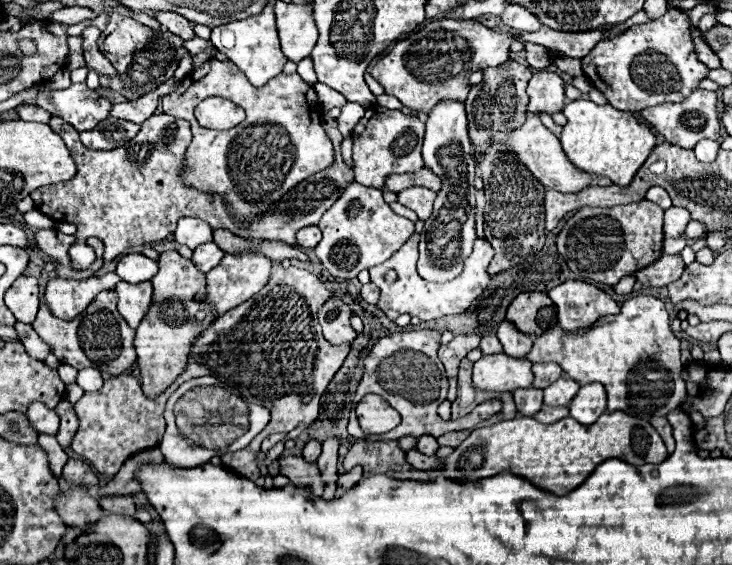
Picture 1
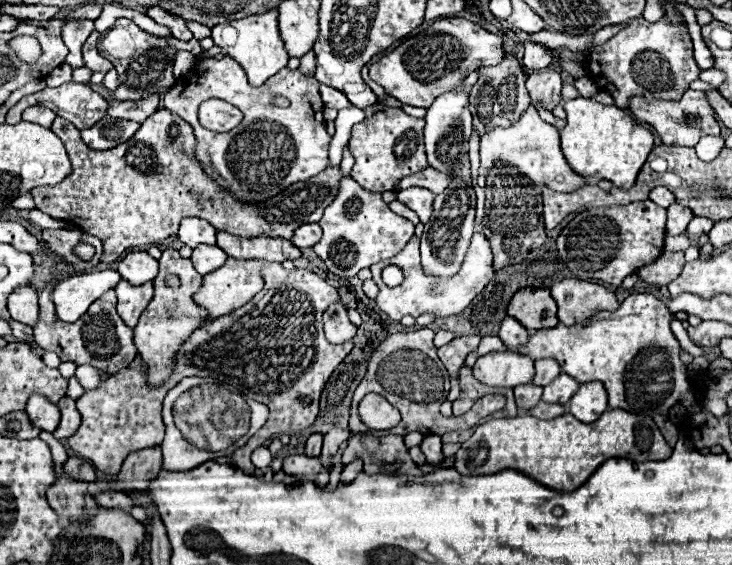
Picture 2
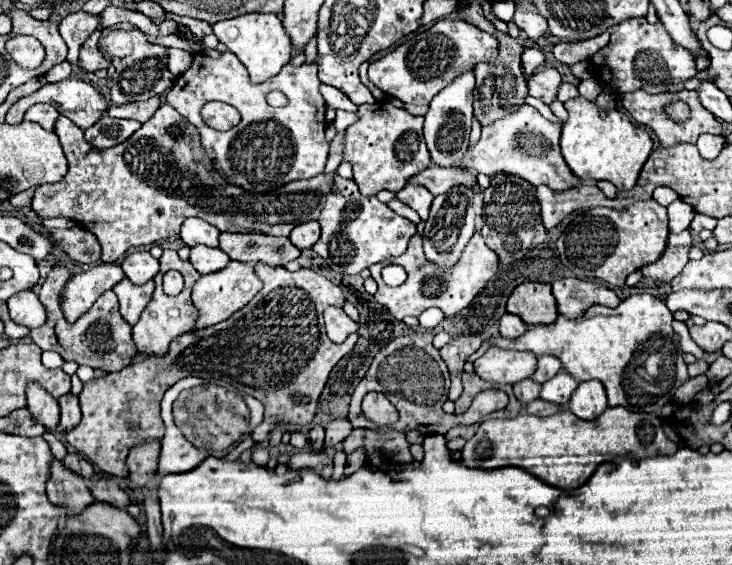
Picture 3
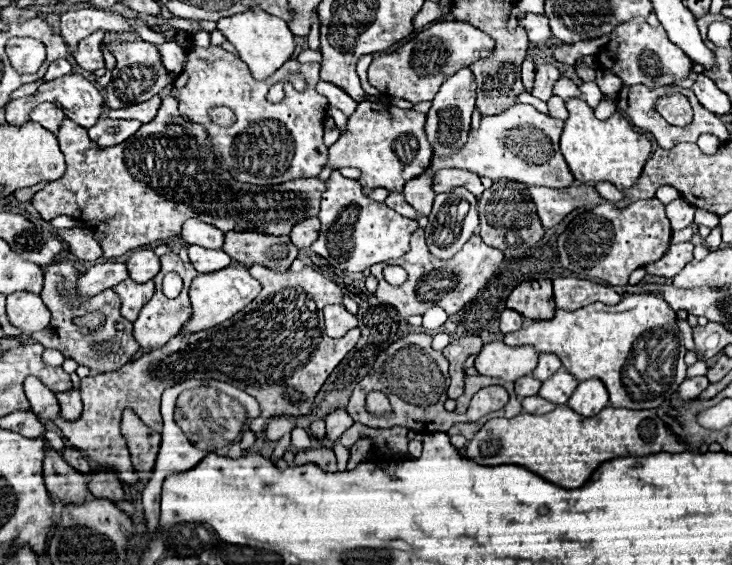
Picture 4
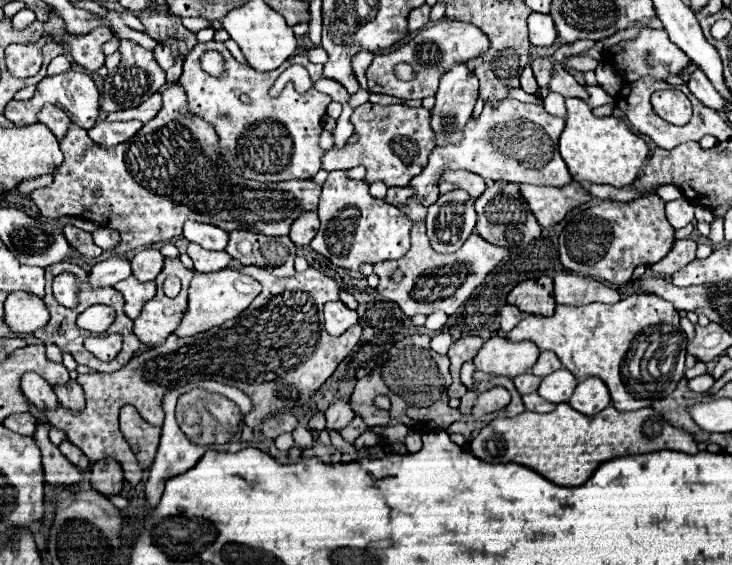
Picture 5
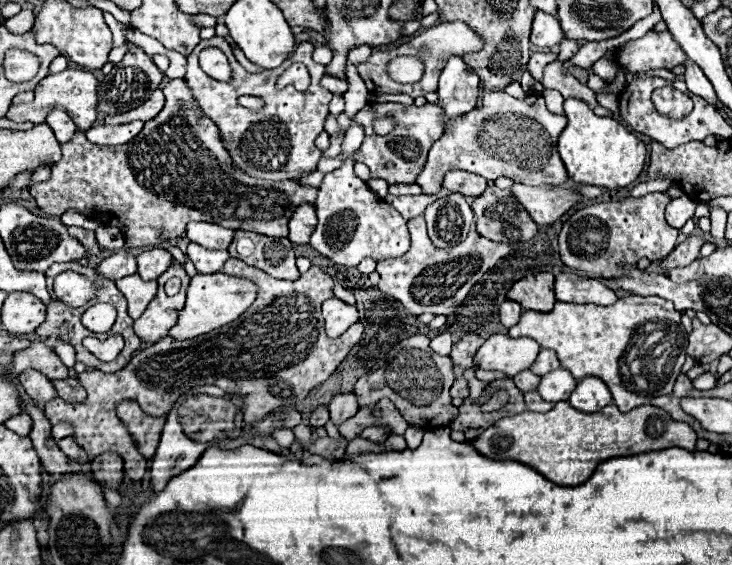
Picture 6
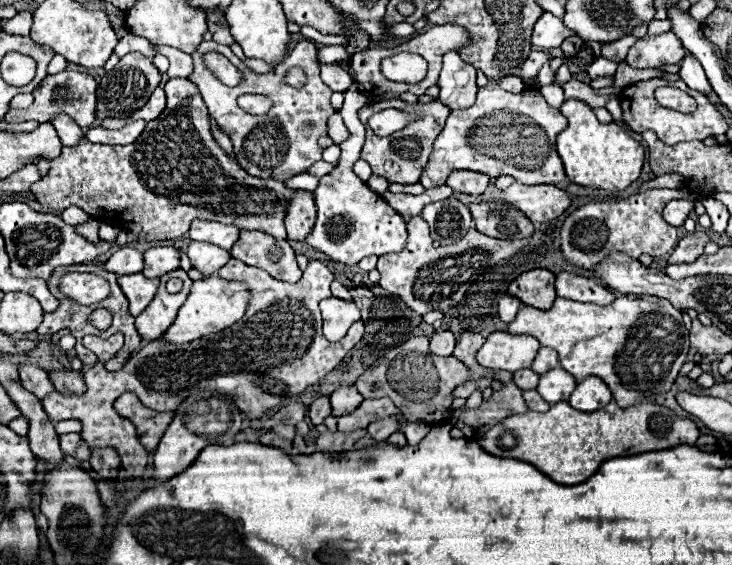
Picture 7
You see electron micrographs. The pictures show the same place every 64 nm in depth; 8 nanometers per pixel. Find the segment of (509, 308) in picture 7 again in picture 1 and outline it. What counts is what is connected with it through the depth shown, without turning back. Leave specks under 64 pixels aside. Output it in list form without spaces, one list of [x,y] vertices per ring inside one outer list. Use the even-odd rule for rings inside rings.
[[[502,322],[496,336],[504,348],[504,354],[508,354],[508,356],[526,356],[532,348],[532,338],[528,334],[520,332],[510,322]]]

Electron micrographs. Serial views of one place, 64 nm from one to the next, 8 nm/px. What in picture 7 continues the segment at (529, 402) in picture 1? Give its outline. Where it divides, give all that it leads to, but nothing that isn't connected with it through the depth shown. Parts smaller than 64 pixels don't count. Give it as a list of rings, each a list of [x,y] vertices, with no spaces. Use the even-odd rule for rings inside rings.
[[[524,368],[524,370],[520,370],[520,372],[514,372],[514,384],[520,388],[520,390],[524,390],[524,388],[536,388],[536,384],[538,384],[538,374],[536,372],[532,372],[530,368]]]

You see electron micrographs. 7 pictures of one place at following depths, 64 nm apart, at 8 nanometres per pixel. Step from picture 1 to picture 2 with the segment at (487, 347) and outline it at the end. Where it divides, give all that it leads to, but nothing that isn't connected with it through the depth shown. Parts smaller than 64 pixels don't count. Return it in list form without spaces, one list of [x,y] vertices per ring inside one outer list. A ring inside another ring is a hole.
[[[485,336],[482,338],[477,349],[478,355],[482,356],[493,351],[506,351],[506,346],[502,344],[502,341],[498,336]]]

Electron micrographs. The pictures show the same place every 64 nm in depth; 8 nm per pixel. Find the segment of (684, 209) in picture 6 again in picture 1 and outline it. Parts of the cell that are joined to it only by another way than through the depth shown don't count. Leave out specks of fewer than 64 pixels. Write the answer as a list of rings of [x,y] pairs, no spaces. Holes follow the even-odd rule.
[[[668,208],[664,212],[664,236],[666,238],[680,238],[684,234],[686,224],[690,222],[690,214],[684,208]]]

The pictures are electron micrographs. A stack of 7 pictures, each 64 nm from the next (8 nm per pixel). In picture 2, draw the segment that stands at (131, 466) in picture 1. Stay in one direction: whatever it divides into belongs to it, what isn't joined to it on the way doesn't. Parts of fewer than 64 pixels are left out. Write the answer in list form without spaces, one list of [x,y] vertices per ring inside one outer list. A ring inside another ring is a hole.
[[[160,446],[144,448],[140,452],[132,452],[120,470],[120,476],[116,476],[110,490],[116,492],[142,492],[146,490],[148,482],[160,472],[162,468],[162,452]]]

